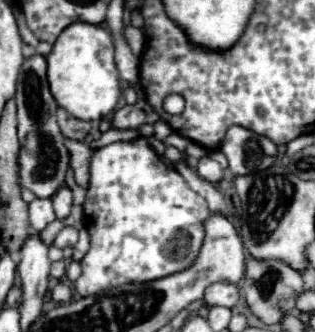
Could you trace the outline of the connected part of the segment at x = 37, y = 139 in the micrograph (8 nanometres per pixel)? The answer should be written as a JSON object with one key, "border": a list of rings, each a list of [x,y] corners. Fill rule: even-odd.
{"border":[[[35,54],[27,58],[21,66],[21,74],[17,80],[17,120],[19,120],[19,142],[21,142],[21,152],[19,152],[19,178],[21,186],[29,188],[37,198],[51,198],[63,184],[65,184],[65,172],[69,168],[69,152],[63,146],[63,134],[57,126],[55,110],[57,102],[49,92],[47,84],[47,62],[43,56]]]}

